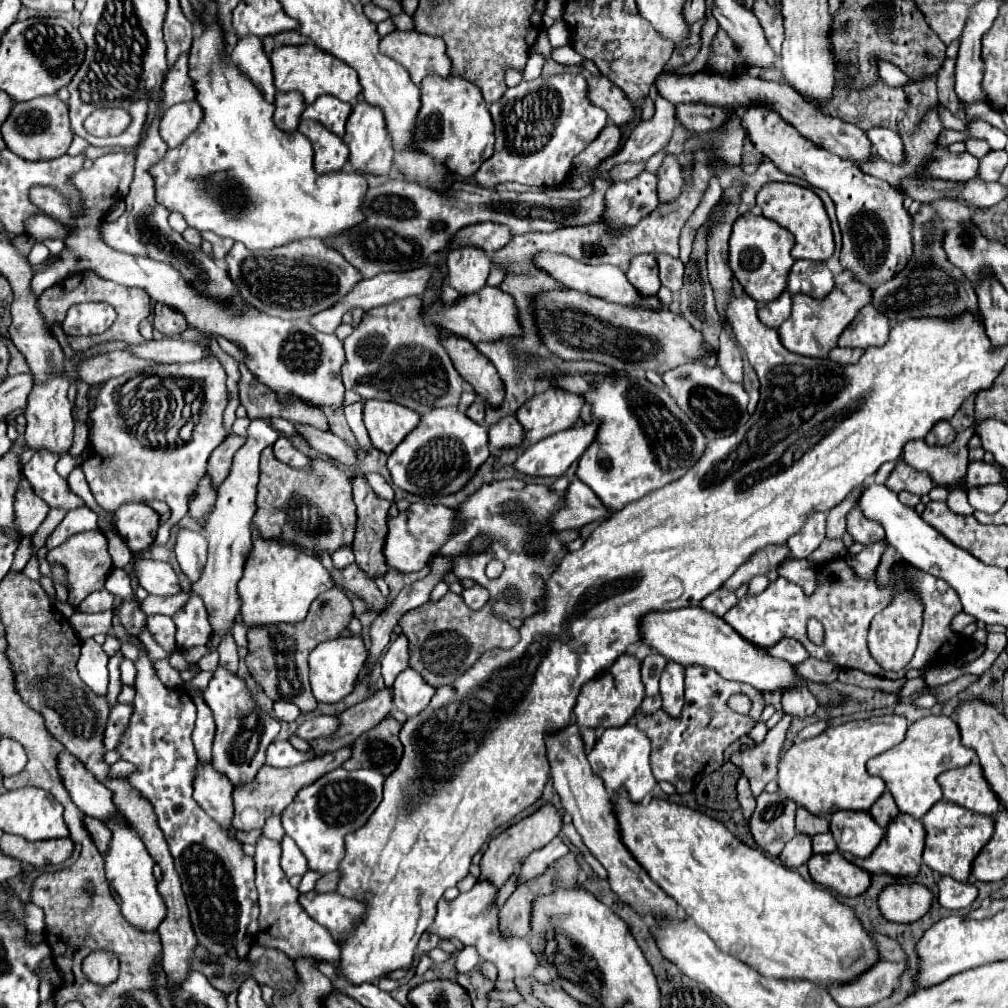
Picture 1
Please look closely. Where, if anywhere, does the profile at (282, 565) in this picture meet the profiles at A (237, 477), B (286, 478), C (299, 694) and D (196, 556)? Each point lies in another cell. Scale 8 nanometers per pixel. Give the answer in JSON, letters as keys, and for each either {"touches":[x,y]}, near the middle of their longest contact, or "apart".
{"A":{"touches":[243,568]},"B":{"touches":[282,541]},"C":{"touches":[297,621]},"D":"apart"}

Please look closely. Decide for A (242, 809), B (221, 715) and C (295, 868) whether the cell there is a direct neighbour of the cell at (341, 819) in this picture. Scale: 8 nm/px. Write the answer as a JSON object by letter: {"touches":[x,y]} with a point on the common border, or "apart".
{"A":{"touches":[306,786]},"B":"apart","C":{"touches":[299,850]}}

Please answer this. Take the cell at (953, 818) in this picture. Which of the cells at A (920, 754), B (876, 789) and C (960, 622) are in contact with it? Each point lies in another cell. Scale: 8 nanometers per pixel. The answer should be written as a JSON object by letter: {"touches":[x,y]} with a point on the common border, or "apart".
{"A":{"touches":[931,807]},"B":"apart","C":"apart"}

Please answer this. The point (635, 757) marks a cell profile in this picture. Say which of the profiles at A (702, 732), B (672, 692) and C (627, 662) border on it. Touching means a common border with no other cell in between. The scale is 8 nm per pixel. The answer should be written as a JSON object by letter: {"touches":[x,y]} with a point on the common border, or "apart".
{"A":{"touches":[650,744]},"B":"apart","C":{"touches":[621,725]}}

